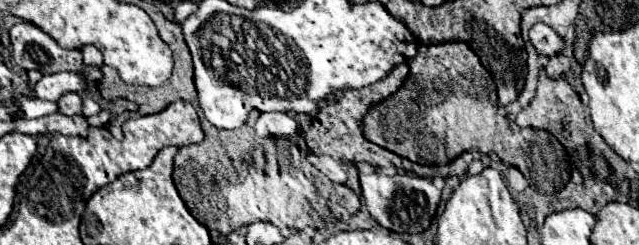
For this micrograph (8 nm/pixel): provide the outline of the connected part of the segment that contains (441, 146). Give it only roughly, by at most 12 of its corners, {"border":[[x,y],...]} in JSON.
{"border":[[465,43],[421,45],[365,117],[369,141],[423,165],[497,153],[539,193],[571,163],[499,115]]}

